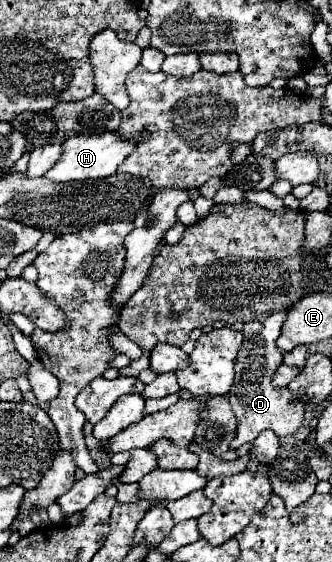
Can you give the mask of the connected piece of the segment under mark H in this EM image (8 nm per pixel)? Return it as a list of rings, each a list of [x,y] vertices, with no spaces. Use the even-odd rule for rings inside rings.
[[[103,133],[103,135],[77,135],[73,139],[67,139],[63,143],[63,153],[59,161],[45,173],[47,179],[53,183],[71,183],[71,181],[87,181],[87,179],[105,179],[113,175],[119,167],[119,163],[133,151],[133,141],[121,141],[115,133]]]

